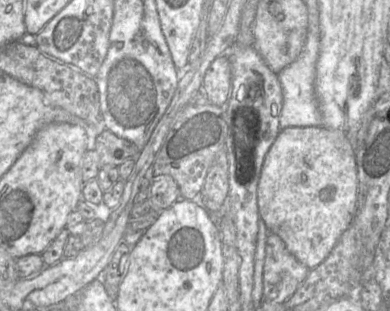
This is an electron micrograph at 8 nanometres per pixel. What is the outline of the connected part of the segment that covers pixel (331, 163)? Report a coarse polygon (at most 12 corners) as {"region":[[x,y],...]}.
{"region":[[282,129],[258,184],[269,232],[309,269],[352,225],[355,149]]}

